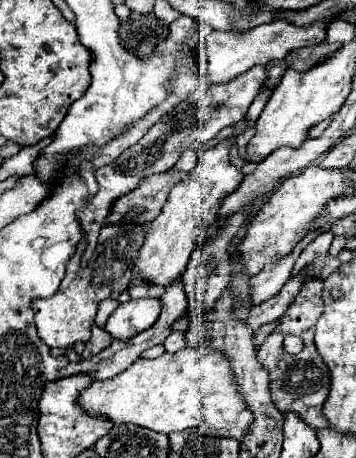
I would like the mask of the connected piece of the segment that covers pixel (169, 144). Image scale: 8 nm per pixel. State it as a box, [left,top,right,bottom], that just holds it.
[78,65,266,263]

